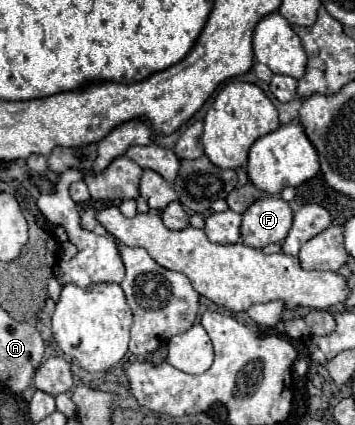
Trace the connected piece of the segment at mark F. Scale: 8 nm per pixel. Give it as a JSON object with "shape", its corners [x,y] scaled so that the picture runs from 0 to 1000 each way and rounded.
{"shape":[[[735,464],[690,501],[679,525],[679,567],[741,586],[758,572],[792,572],[825,525],[825,492],[792,464]]]}

